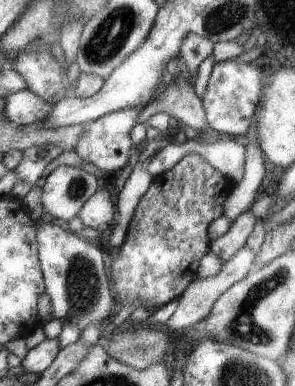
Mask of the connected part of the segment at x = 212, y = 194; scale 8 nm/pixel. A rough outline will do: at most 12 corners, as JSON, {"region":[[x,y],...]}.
{"region":[[198,154],[153,178],[110,262],[122,306],[198,277],[230,185]]}

